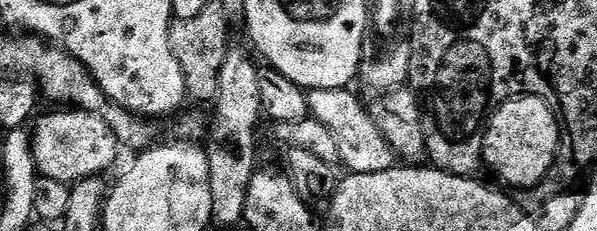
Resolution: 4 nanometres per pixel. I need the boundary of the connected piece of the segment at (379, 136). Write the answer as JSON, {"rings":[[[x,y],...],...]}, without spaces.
{"rings":[[[322,88],[321,90],[307,91],[308,113],[317,118],[322,124],[326,124],[329,135],[340,141],[344,149],[344,158],[353,162],[353,167],[358,168],[359,173],[382,172],[390,170],[397,165],[398,157],[392,146],[387,142],[380,130],[380,123],[374,117],[364,111],[364,106],[352,95],[348,88]]]}

